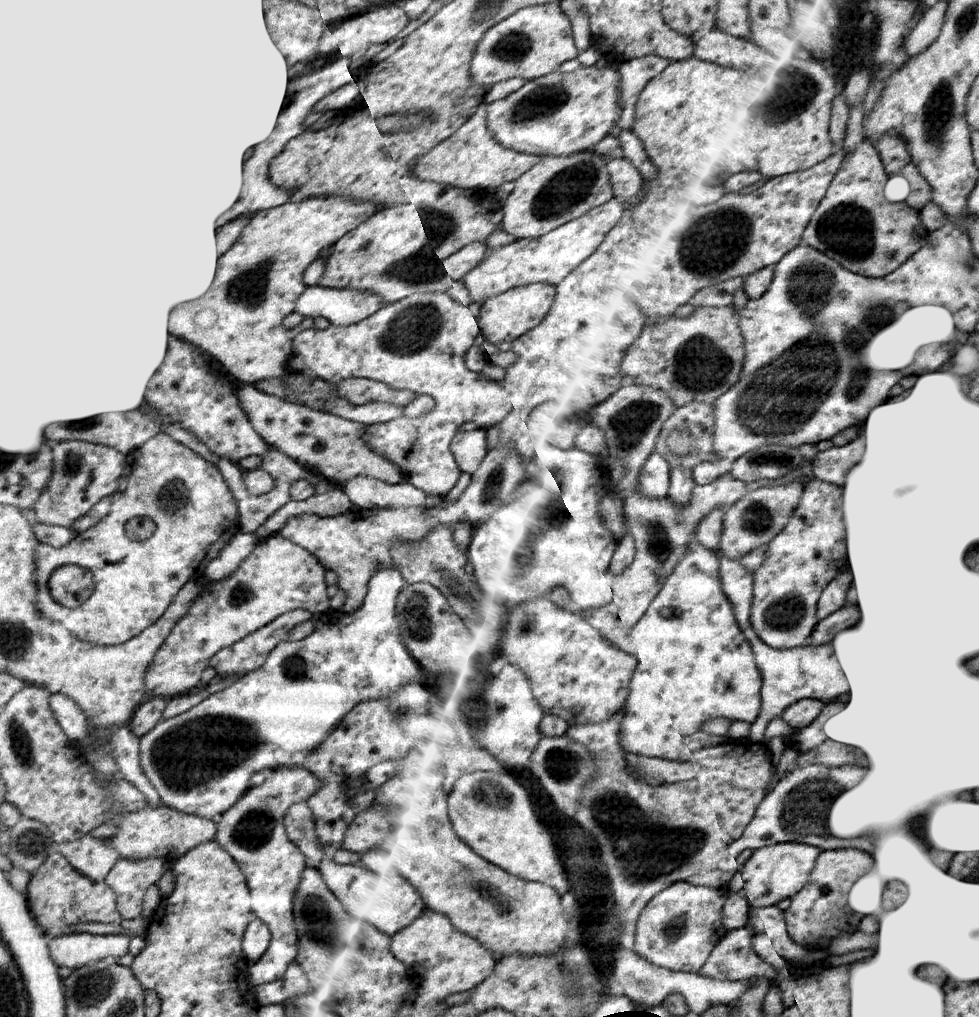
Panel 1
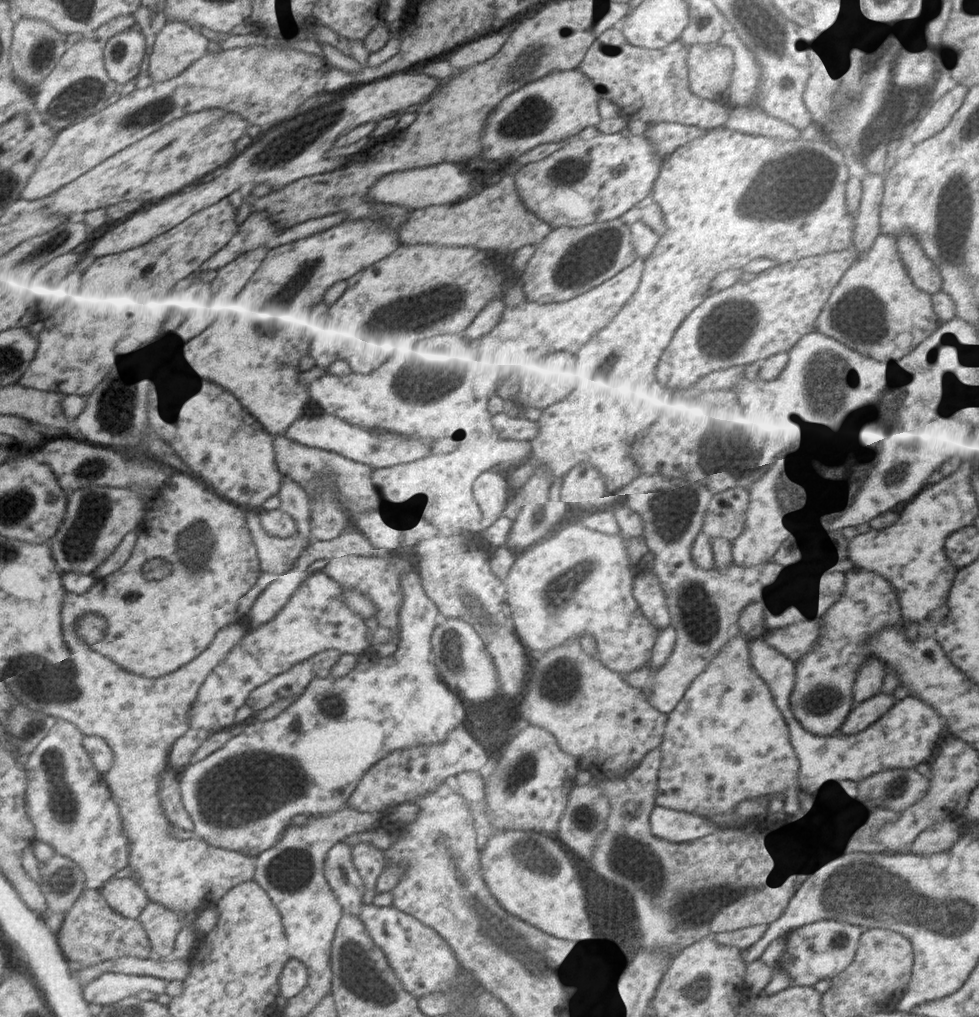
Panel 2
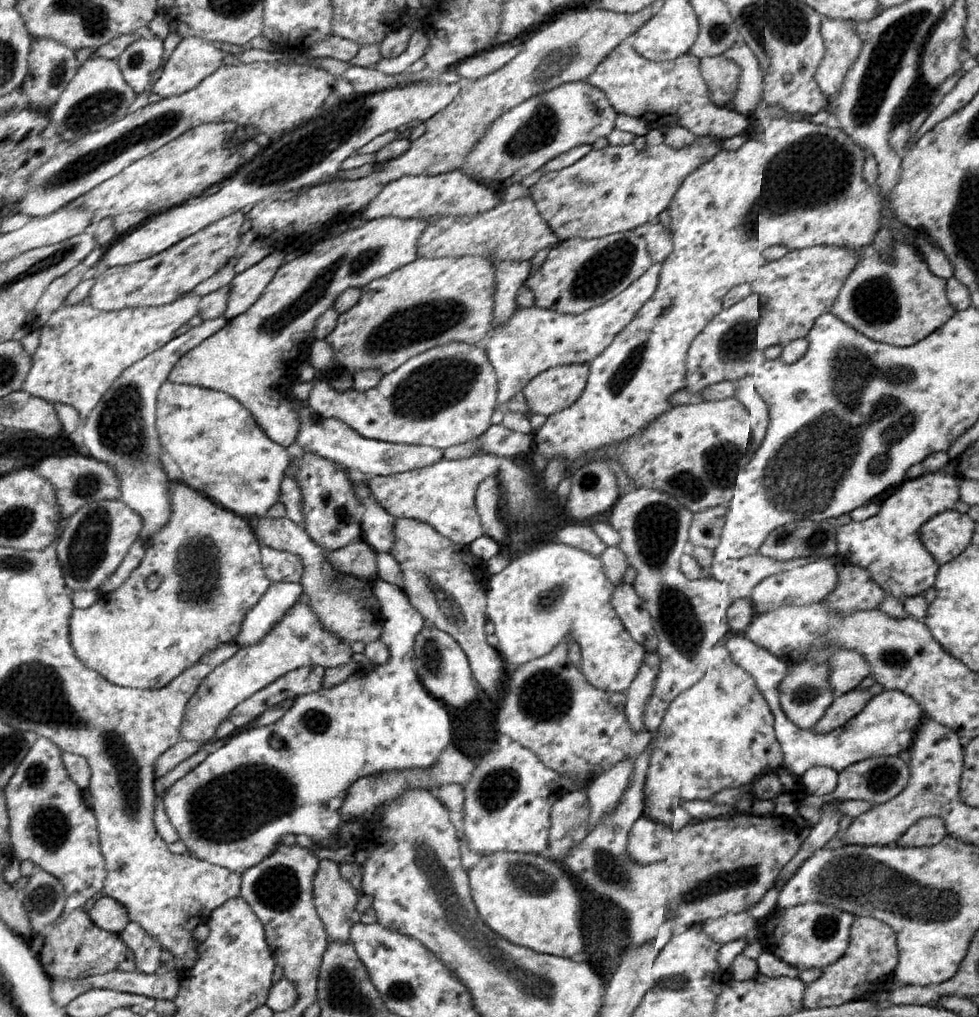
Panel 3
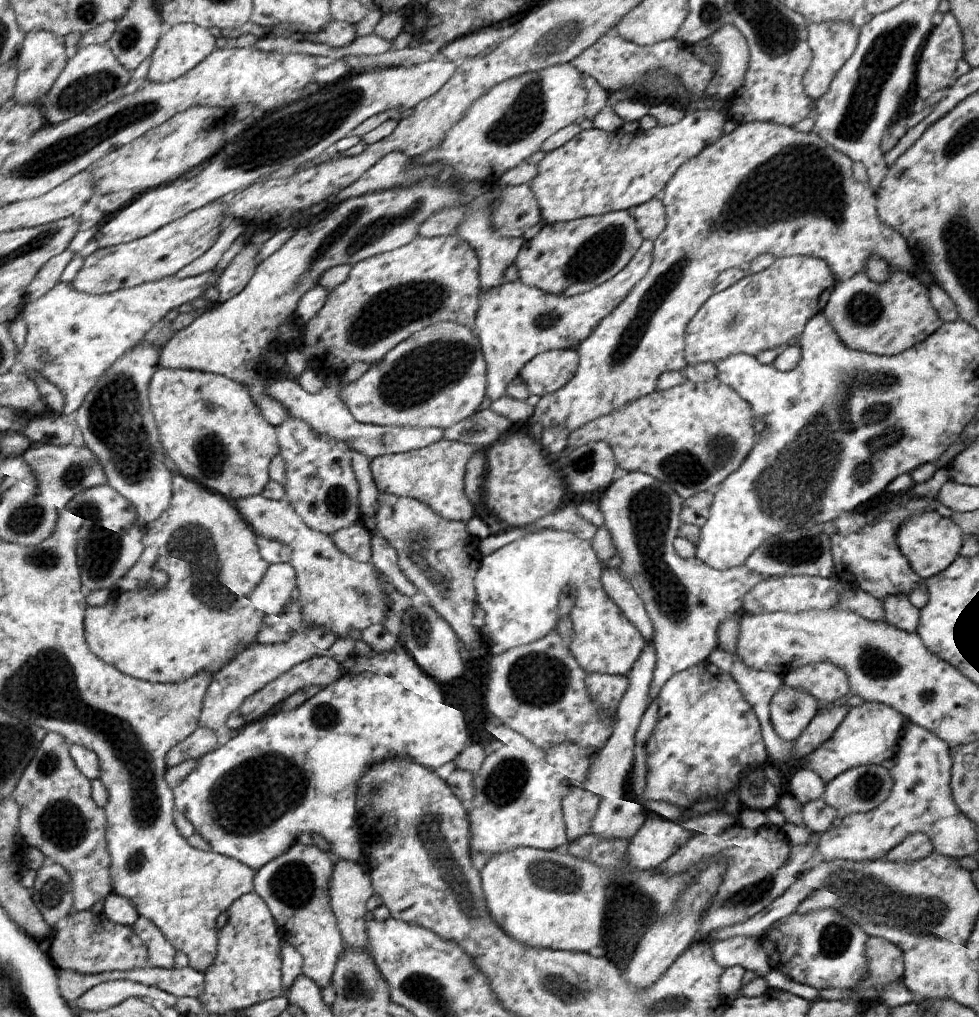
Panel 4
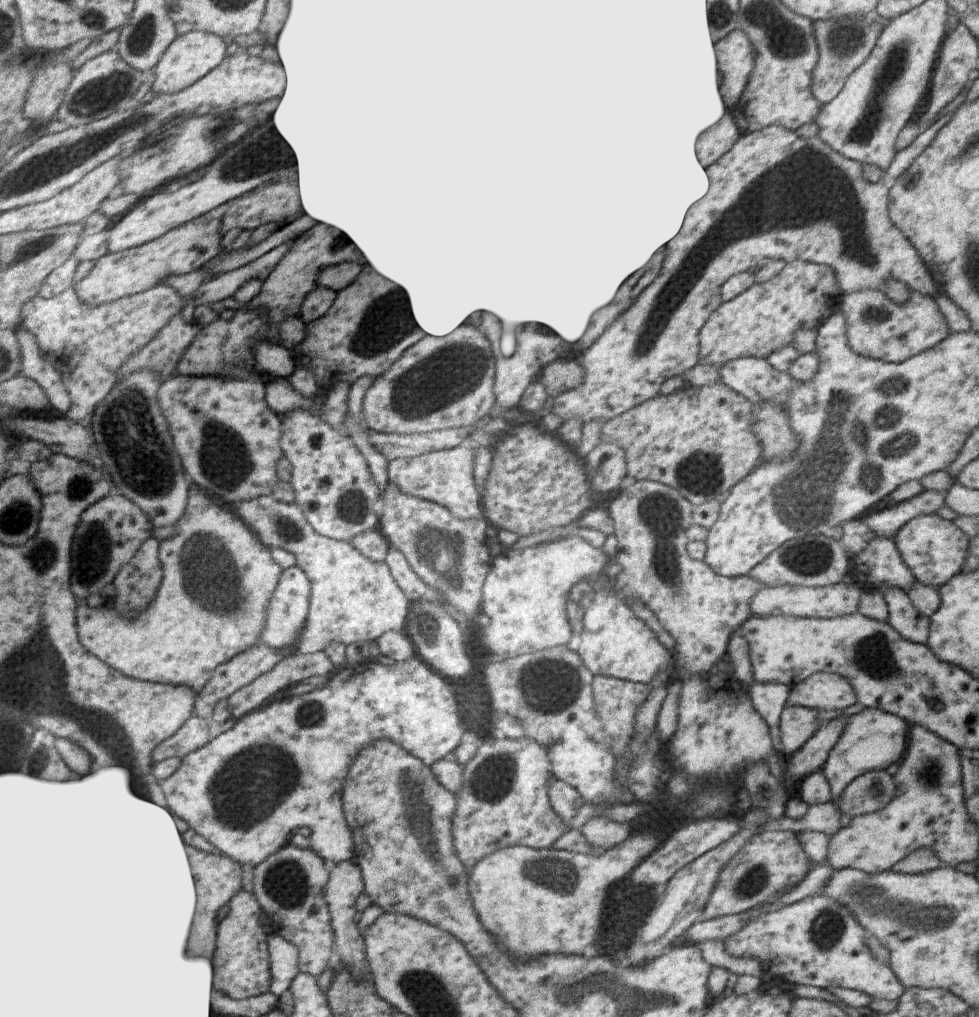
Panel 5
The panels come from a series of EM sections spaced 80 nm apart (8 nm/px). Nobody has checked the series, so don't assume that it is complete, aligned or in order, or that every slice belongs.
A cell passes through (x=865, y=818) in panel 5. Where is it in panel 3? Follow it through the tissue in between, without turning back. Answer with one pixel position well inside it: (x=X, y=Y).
(x=937, y=761)

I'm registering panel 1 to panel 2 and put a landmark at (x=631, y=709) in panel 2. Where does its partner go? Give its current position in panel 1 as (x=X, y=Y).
(x=603, y=654)

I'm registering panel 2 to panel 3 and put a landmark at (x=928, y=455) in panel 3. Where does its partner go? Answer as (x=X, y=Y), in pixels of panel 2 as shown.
(x=942, y=466)

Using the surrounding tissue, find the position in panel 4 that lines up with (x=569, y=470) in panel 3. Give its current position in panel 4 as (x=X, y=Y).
(x=560, y=452)

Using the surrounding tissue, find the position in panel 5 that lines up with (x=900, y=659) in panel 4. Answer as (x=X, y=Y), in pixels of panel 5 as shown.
(x=910, y=664)

